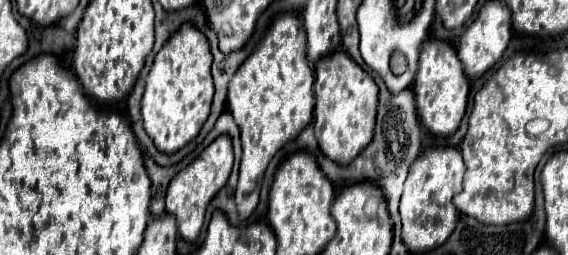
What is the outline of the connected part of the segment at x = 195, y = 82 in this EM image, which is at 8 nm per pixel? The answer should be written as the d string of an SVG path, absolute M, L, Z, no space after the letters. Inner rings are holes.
M190 23L182 25L182 29L166 41L162 51L158 51L142 97L144 131L150 135L158 151L176 153L200 133L210 115L214 95L210 65L212 53L208 39Z

